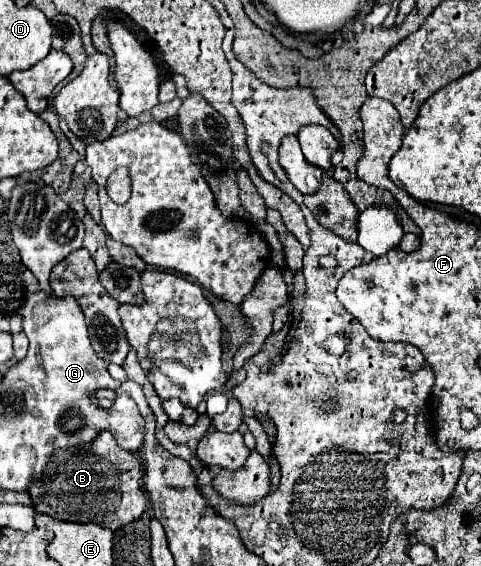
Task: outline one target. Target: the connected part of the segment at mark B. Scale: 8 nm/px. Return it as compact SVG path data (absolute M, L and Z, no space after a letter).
M109 431L99 433L95 441L67 449L57 449L51 455L51 461L47 463L43 479L31 483L27 493L31 495L31 505L35 513L51 515L53 519L71 521L71 523L97 523L111 531L117 531L137 521L147 509L147 493L143 493L143 465L135 453L119 449L117 441Z

